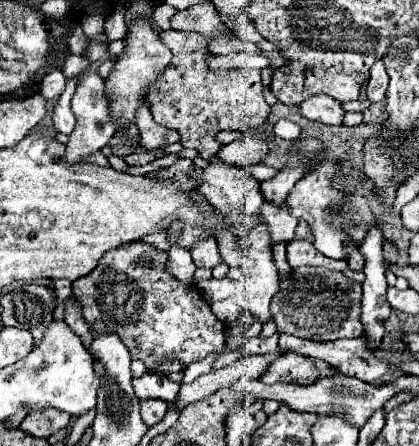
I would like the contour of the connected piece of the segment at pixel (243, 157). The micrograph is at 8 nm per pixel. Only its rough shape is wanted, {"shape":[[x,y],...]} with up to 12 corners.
{"shape":[[259,137],[233,141],[217,153],[223,163],[251,167],[267,155]]}

